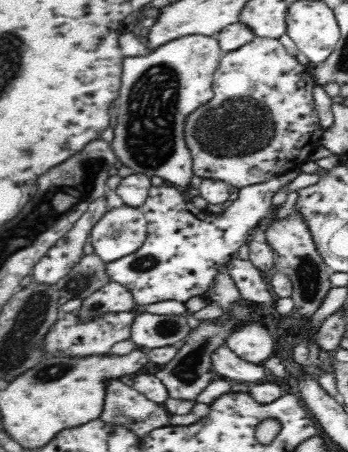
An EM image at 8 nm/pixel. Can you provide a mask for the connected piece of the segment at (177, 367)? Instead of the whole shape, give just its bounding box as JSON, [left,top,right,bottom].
[154,302,253,400]

